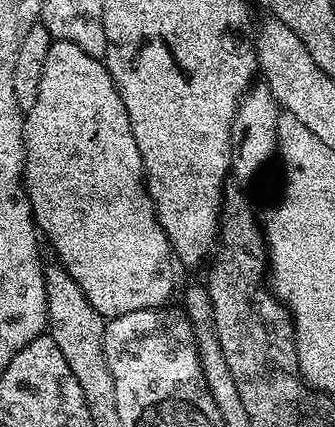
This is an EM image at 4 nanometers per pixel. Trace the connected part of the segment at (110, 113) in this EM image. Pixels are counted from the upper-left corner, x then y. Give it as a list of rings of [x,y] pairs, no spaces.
[[[54,41],[47,52],[47,60],[43,63],[43,80],[39,80],[39,96],[35,96],[35,108],[24,115],[25,119],[25,172],[23,181],[25,192],[29,196],[29,207],[33,209],[33,221],[43,235],[44,241],[53,245],[57,253],[56,261],[64,266],[72,276],[75,284],[83,288],[83,296],[91,300],[91,308],[108,320],[115,316],[123,316],[127,312],[139,312],[147,308],[166,305],[170,301],[169,293],[173,290],[173,266],[175,255],[169,248],[169,238],[157,219],[153,202],[149,199],[149,187],[145,185],[145,165],[141,163],[139,148],[135,144],[135,136],[131,136],[131,120],[127,116],[127,108],[115,88],[104,61],[95,56],[87,56],[79,44]]]

